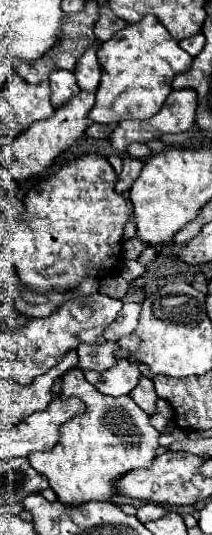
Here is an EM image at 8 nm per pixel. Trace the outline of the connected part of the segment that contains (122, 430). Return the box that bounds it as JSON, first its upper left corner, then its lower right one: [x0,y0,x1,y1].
[28,370,160,506]

